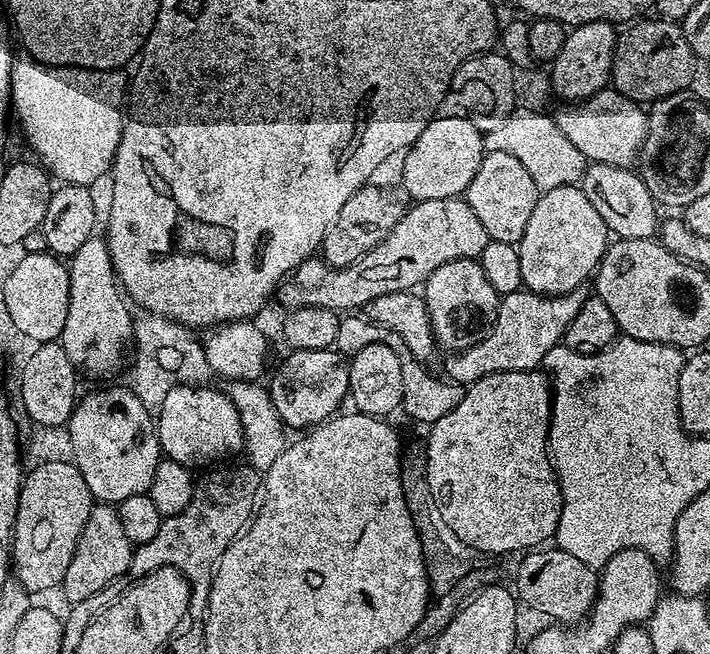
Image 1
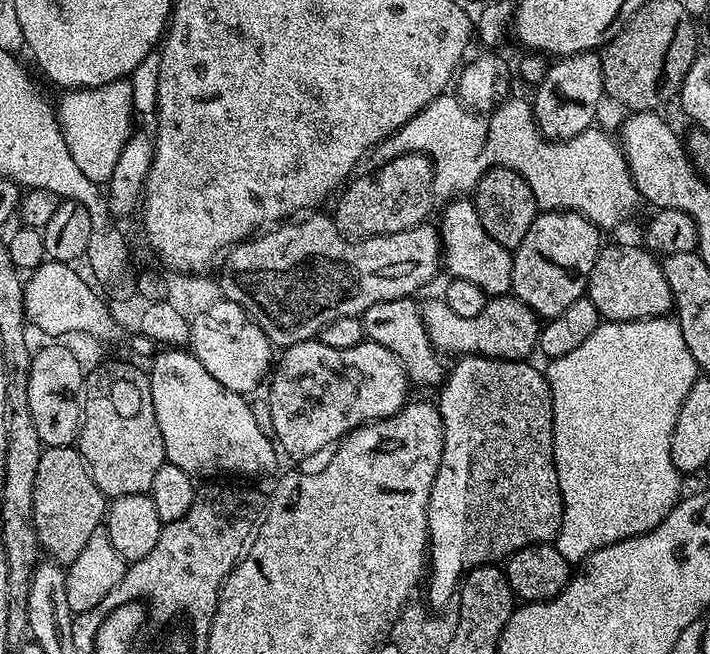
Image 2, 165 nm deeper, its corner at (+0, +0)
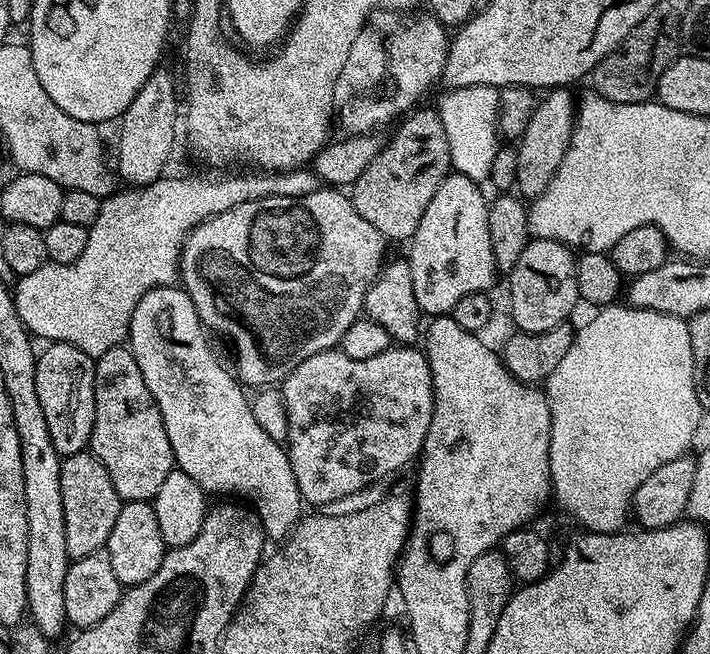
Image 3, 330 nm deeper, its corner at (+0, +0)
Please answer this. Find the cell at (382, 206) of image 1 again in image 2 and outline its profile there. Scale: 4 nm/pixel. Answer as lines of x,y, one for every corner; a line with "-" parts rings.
423,152
399,156
370,174
355,177
339,196
334,219
345,237
384,236
387,232
416,228
429,219
428,211
434,208
432,161

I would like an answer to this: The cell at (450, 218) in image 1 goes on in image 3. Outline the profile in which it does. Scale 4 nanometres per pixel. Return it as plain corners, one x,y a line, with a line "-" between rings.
321,186
314,194
298,198
262,198
258,202
242,202
242,206
234,206
234,210
226,210
199,224
197,228
192,229
192,233
186,238
184,248
180,251
179,283
194,302
205,329
209,333
217,332
218,335
225,336
232,343
232,348
236,351
235,375
245,385
253,384
254,389
260,390
265,386
279,385
290,374
290,370
294,370
298,362
310,358
310,354
318,354
339,345
342,334
350,330
353,322
361,319
364,295
370,290
370,286
376,281
386,263
384,244
386,245
384,235
374,230
374,226
370,226
370,222
366,222
362,214
358,214
358,210
352,205
351,195
331,186

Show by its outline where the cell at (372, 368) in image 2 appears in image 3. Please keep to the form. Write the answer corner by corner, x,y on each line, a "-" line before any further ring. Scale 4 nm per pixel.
393,346
375,358
350,358
339,347
310,354
279,385
288,419
286,451
298,482
300,499
308,504
332,504
344,500
367,484
415,461
424,447
426,430
434,410
434,390
428,357
416,346

